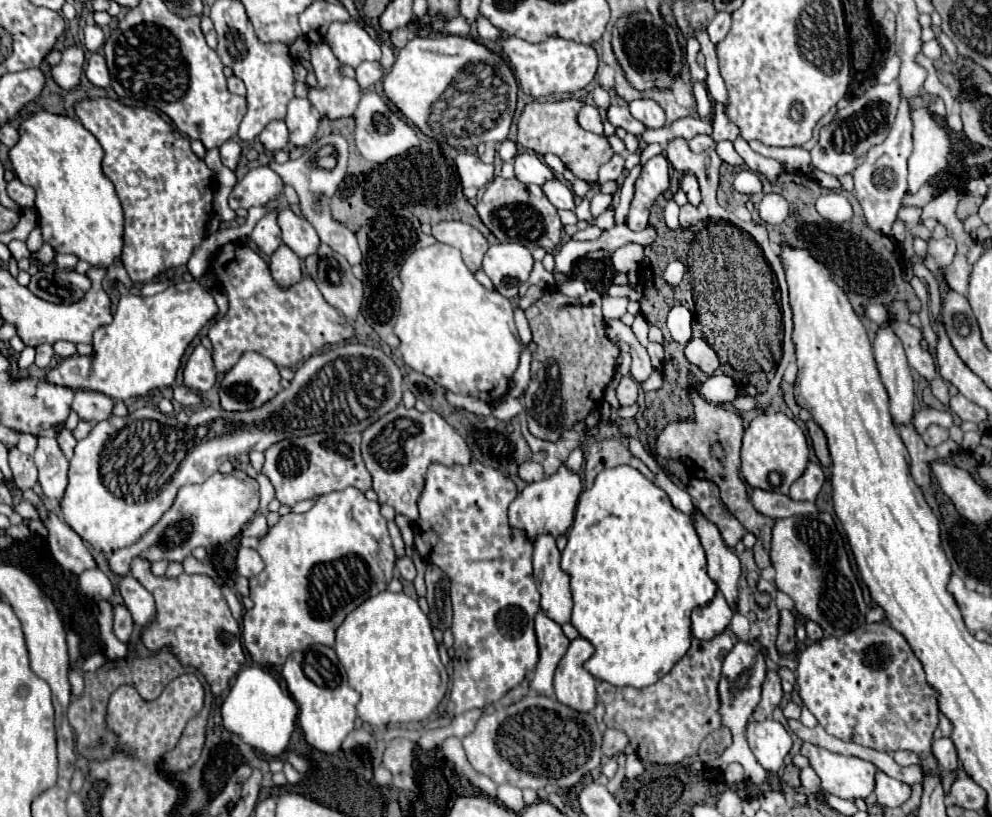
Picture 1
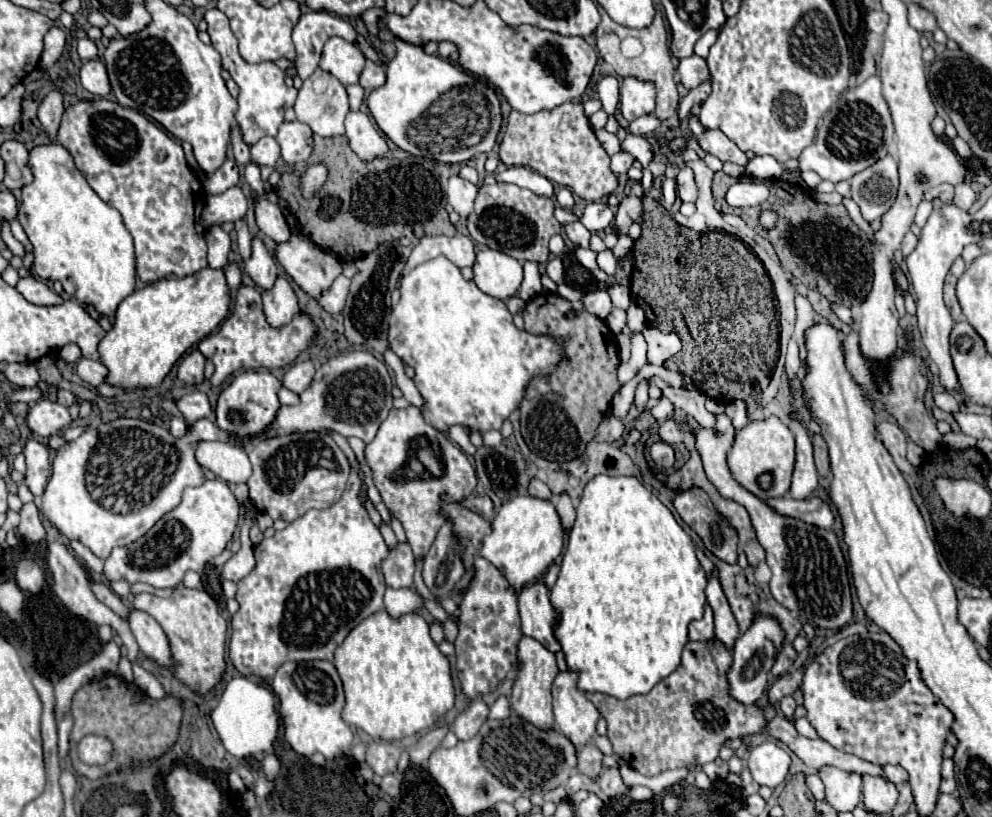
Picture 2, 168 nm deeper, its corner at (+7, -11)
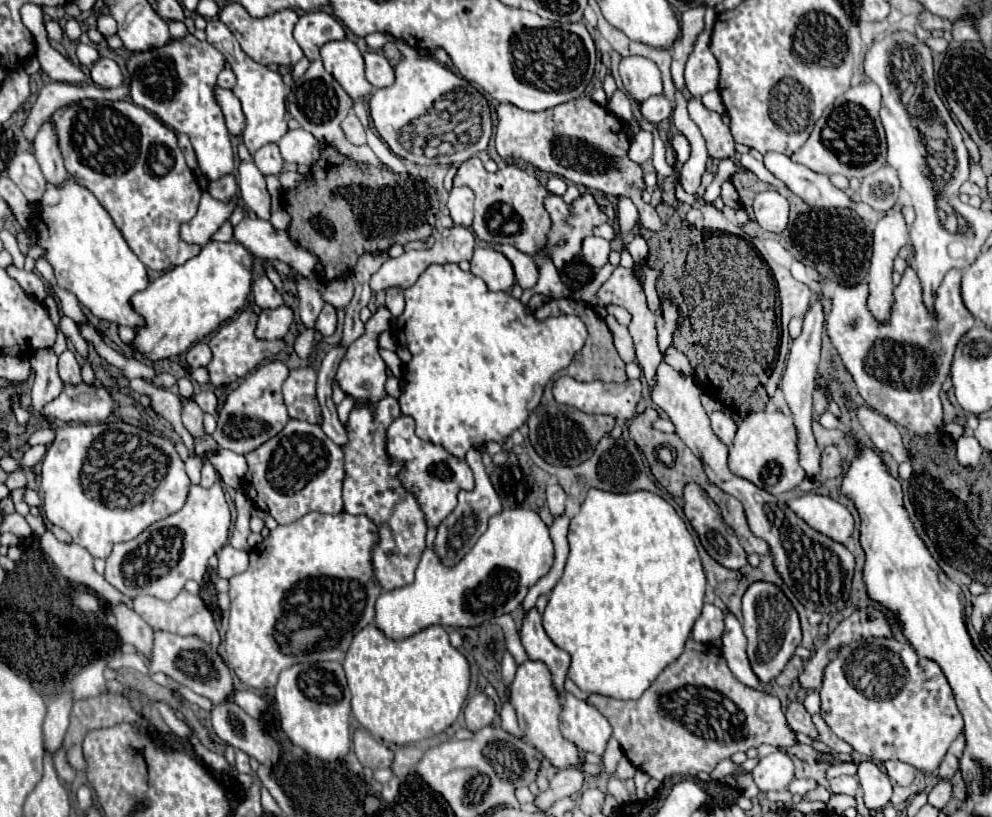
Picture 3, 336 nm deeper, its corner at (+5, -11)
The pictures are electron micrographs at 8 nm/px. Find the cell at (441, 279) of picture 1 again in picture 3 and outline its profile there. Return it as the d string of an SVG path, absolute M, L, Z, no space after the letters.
M432 264L430 268L426 268L426 272L422 272L422 276L416 280L416 284L406 288L406 308L396 318L392 334L396 336L400 346L406 346L408 350L412 350L412 360L406 364L406 370L404 370L402 396L398 400L400 408L402 408L402 414L412 416L416 420L416 434L422 440L428 440L428 442L434 442L434 444L442 444L450 454L454 454L458 458L464 458L468 448L478 448L478 446L482 446L482 444L486 444L490 440L502 442L516 428L520 428L526 422L528 414L538 406L546 382L556 372L568 368L572 358L574 358L574 354L586 342L586 326L584 326L582 320L578 320L578 316L558 316L558 318L546 318L546 320L538 322L532 314L526 314L524 304L520 300L514 300L508 292L490 292L482 278L474 276L472 272L462 272L458 268L458 264Z

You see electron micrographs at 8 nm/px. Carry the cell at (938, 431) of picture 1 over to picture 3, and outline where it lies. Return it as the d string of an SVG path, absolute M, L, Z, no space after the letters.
M912 266L906 268L902 282L894 288L896 304L892 308L892 320L886 326L878 324L866 308L866 282L854 288L836 286L832 296L828 336L846 370L852 374L860 396L878 414L918 436L928 436L942 428L942 382L950 370L958 340L976 324L960 298L960 274L958 268L950 270L938 288L934 304L938 320L922 304L920 282Z

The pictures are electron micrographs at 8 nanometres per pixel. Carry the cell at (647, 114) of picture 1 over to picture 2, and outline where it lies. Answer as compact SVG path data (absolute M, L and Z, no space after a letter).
M634 76L622 78L620 82L620 110L628 122L638 116L646 116L654 112L656 88L652 82L638 80Z

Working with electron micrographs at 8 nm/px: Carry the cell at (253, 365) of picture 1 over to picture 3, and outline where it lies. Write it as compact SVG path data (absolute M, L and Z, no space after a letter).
M268 362L246 376L246 380L228 394L222 410L218 412L218 428L214 432L216 442L236 454L248 454L266 440L274 438L290 420L284 400L282 382L288 376L288 368L282 362Z

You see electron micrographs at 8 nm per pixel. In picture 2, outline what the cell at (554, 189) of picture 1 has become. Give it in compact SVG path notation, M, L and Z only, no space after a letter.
M580 220L566 224L566 234L568 234L568 238L574 242L574 246L590 248L590 236L592 236L592 234L584 228L584 224L582 224Z

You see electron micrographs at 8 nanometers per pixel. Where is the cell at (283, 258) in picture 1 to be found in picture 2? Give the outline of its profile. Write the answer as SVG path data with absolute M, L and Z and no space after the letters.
M278 278L272 292L262 292L264 316L272 328L286 326L298 314L298 298L284 278Z

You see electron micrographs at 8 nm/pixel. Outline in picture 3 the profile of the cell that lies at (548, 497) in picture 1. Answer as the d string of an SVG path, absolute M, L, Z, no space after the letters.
M526 508L502 510L498 516L490 518L488 530L478 538L472 550L454 568L442 566L434 550L426 548L416 570L416 580L410 586L380 594L376 602L374 622L392 640L408 638L430 624L476 626L482 620L510 614L512 610L516 610L522 604L528 588L534 586L544 574L548 574L548 570L552 568L552 562L554 562L554 544L552 544L548 526L542 522L542 518L534 510L526 510Z

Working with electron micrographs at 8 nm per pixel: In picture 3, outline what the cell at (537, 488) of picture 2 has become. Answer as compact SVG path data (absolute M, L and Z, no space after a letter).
M556 482L546 486L546 504L548 504L552 516L564 514L564 500L566 500L566 492L562 490L562 486L558 486Z

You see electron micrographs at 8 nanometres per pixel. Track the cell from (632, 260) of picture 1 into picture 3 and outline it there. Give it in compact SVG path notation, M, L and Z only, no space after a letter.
M576 98L566 104L560 104L556 108L544 110L544 112L524 112L512 104L500 104L498 106L498 128L496 128L496 152L500 158L514 158L522 160L546 174L560 176L572 184L584 186L588 190L597 190L606 196L628 196L638 209L640 214L640 228L646 228L653 232L658 231L658 212L651 204L643 201L644 180L642 180L642 168L628 160L628 134L624 128L624 122L618 120L612 112L598 106L590 98Z

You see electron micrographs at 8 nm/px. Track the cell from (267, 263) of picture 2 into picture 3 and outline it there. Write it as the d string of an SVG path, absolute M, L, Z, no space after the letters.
M258 276L252 282L252 294L254 294L254 302L260 308L278 308L284 302L268 276Z

